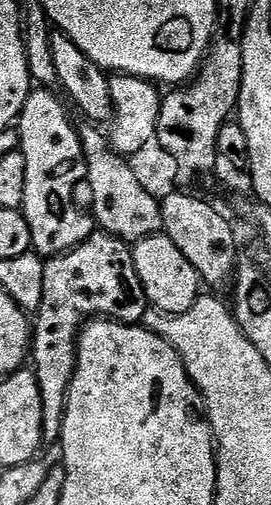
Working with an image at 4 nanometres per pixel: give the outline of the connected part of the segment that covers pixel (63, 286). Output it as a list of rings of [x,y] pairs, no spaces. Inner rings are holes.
[[[91,234],[83,244],[45,261],[44,294],[32,320],[32,371],[40,386],[43,441],[61,437],[66,392],[74,376],[78,338],[84,325],[95,318],[141,325],[148,316],[146,308],[144,286],[136,274],[131,245],[125,240]]]

